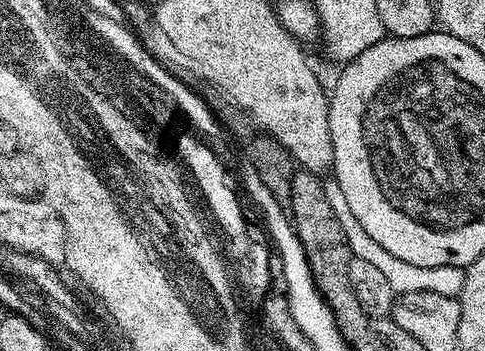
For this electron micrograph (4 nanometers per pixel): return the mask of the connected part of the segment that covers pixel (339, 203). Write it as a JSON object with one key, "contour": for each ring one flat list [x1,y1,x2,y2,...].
{"contour":[[334,177,324,178,323,188,333,213,337,213,337,221,341,221,341,229,345,229,345,237,349,241,352,256,361,261,370,261,386,277,389,285,393,285,396,289,405,289,409,293,441,293,441,297,457,297,461,293,467,276,464,268,453,265,433,265,432,267,409,265,409,261,401,261,401,257,393,257,389,249,381,249,381,245,377,245,377,241,373,241,373,237,369,237,369,233,361,229,361,221,353,217,345,201,345,193,341,193,341,185,337,185]]}

